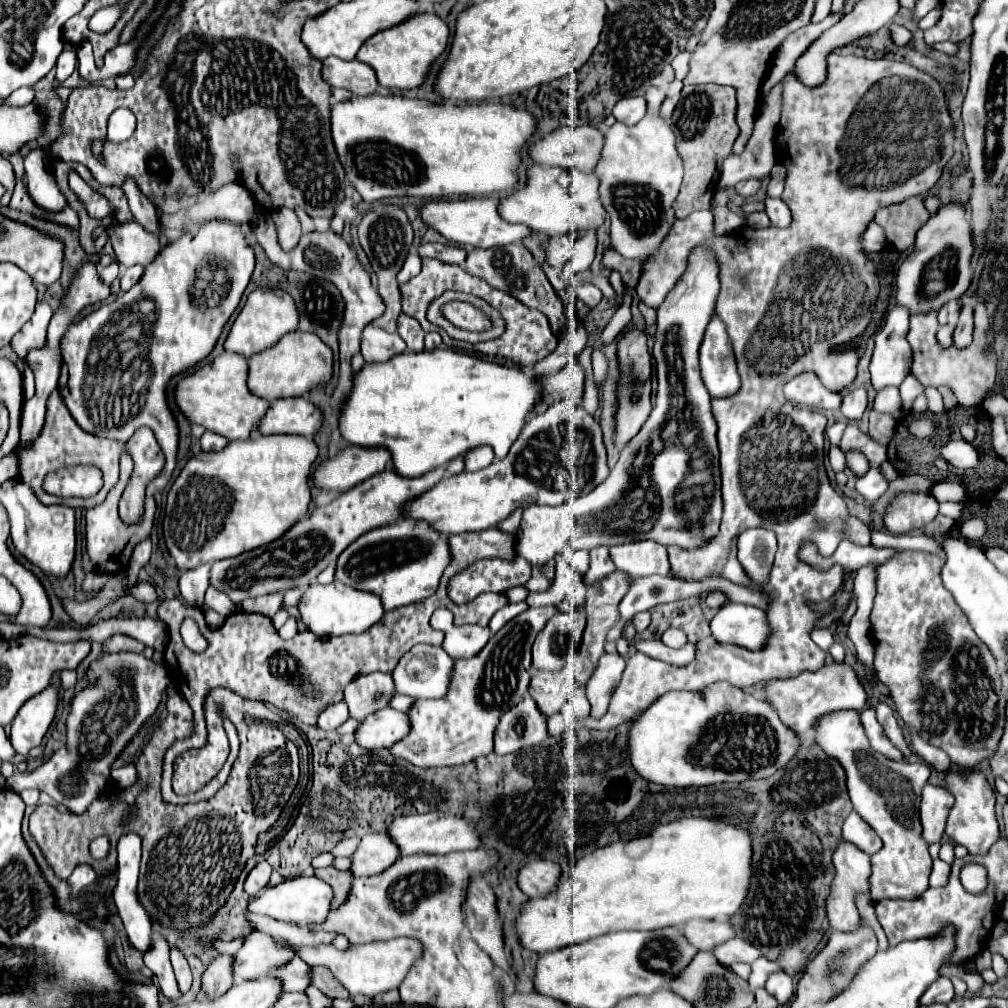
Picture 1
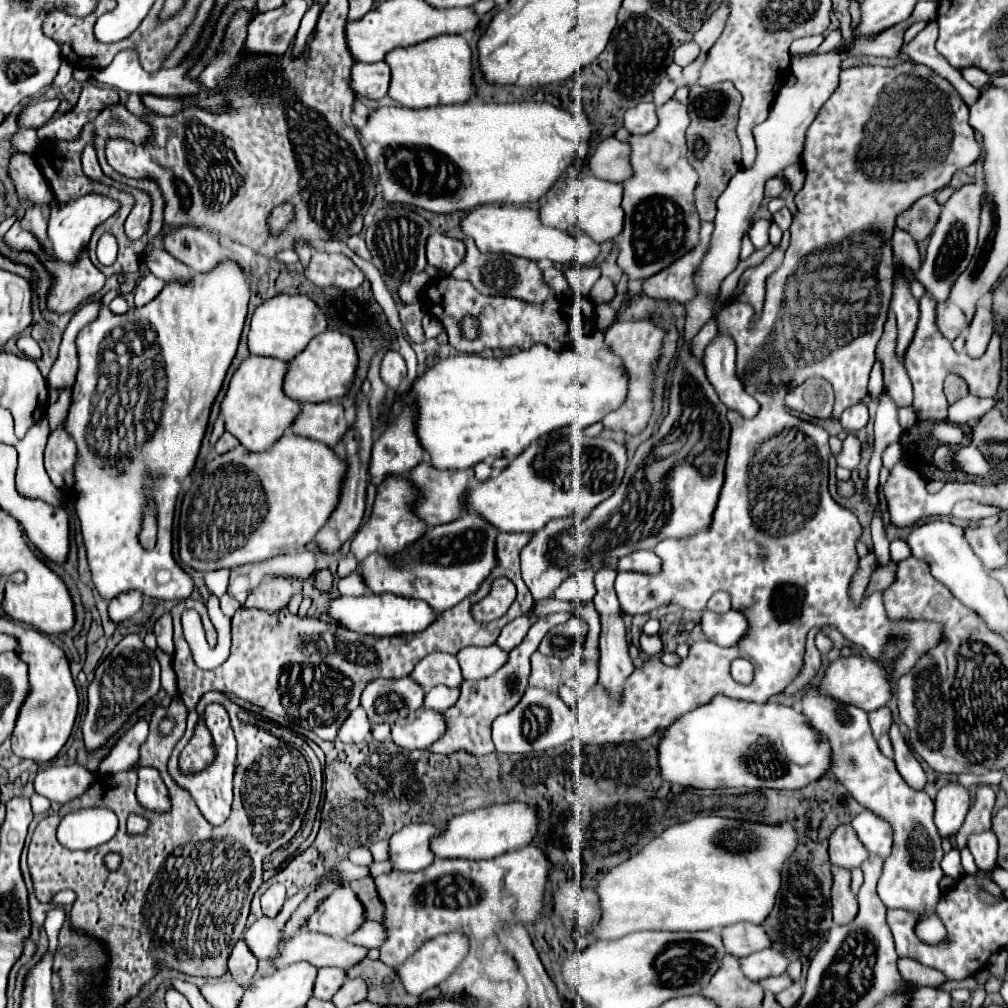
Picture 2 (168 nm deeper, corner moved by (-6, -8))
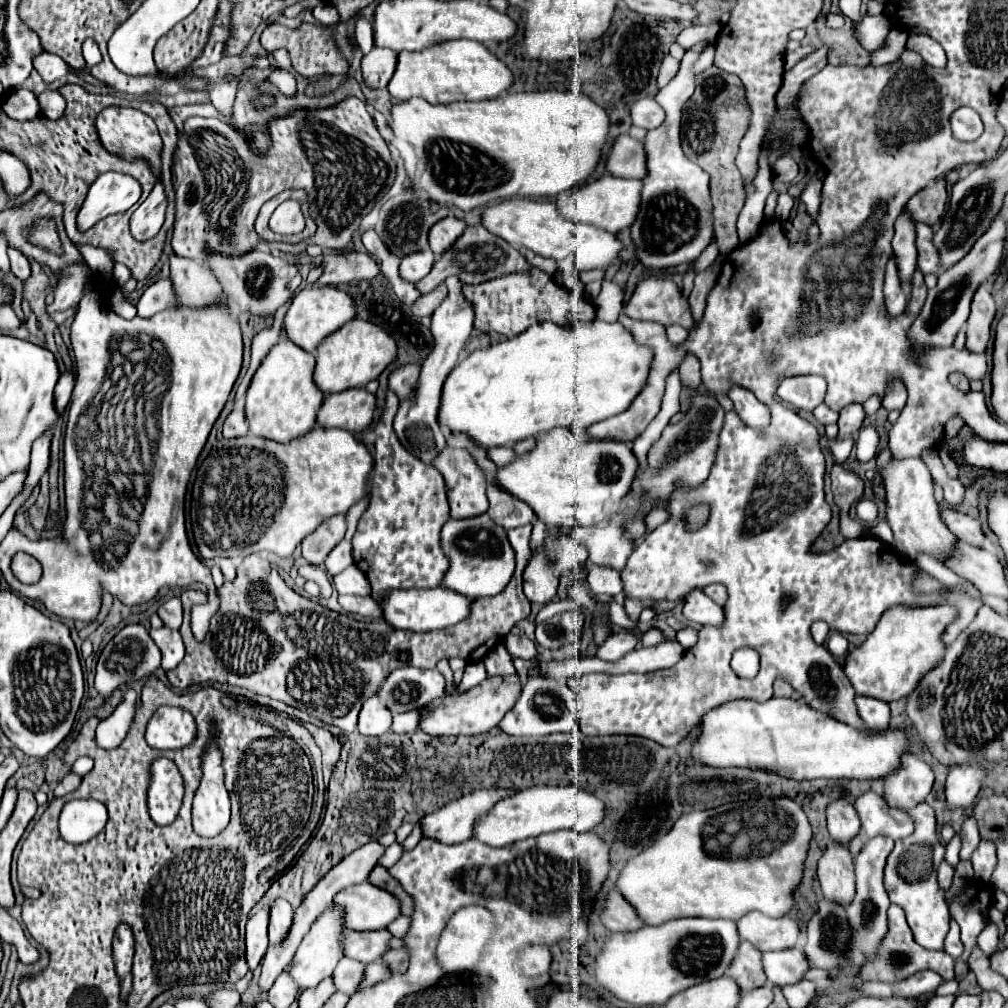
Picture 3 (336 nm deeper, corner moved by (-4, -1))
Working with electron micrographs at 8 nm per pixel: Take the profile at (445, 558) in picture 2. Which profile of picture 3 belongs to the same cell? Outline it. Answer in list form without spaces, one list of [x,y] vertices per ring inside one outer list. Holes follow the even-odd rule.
[[[487,513],[467,519],[449,519],[441,529],[441,549],[449,559],[449,569],[439,583],[441,589],[477,599],[483,595],[497,595],[513,575],[515,555],[509,547],[507,533]]]

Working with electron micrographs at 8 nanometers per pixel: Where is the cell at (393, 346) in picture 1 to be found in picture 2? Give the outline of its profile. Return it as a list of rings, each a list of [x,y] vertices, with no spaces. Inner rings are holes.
[[[387,352],[381,362],[381,378],[391,392],[399,392],[403,378],[407,376],[405,360],[399,352]]]

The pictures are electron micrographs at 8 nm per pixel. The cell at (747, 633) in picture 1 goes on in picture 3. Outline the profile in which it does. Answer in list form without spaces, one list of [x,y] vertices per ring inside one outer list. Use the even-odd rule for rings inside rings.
[[[693,591],[685,599],[683,615],[699,625],[711,625],[711,627],[721,627],[725,623],[725,613],[723,607],[713,603],[703,591]]]

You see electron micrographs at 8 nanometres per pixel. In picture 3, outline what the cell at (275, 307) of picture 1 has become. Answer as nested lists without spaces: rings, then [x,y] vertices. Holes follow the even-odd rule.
[[[307,287],[293,297],[293,303],[287,315],[283,317],[283,327],[291,343],[309,353],[315,353],[317,345],[321,343],[321,339],[325,339],[325,335],[333,333],[351,319],[353,319],[353,303],[349,303],[349,295],[345,295],[345,291],[337,291],[333,287],[321,287],[321,289]]]

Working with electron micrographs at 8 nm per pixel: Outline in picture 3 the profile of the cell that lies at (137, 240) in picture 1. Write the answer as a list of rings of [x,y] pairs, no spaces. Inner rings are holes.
[[[169,255],[169,267],[175,295],[183,305],[205,307],[215,301],[225,301],[221,285],[203,263]]]

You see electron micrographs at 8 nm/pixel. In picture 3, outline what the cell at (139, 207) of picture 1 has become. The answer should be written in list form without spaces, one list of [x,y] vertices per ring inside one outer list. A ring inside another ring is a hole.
[[[251,249],[239,257],[225,257],[213,253],[209,255],[209,269],[221,283],[225,295],[233,299],[241,307],[241,311],[257,315],[273,315],[289,297],[293,297],[295,289],[301,285],[301,275],[295,265],[263,249]]]

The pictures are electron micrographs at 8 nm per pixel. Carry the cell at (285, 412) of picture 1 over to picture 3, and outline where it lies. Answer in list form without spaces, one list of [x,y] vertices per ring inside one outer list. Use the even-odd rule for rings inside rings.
[[[347,389],[325,395],[317,413],[317,425],[323,429],[345,429],[349,433],[363,431],[373,419],[375,397],[365,389]]]

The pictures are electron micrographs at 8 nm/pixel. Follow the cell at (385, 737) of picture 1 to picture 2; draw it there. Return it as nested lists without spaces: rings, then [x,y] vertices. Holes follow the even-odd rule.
[[[419,708],[407,718],[393,724],[391,740],[407,750],[427,748],[431,746],[431,742],[437,742],[441,738],[443,730],[447,730],[447,724],[443,722],[443,712]]]

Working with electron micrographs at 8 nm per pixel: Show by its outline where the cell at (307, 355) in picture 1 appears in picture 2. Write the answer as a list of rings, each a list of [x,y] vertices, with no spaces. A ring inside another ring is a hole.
[[[327,330],[315,336],[309,346],[289,362],[289,372],[285,376],[285,392],[299,402],[331,402],[349,394],[355,382],[359,364],[359,354],[355,350],[355,342],[347,338],[347,334],[339,334],[337,330]]]

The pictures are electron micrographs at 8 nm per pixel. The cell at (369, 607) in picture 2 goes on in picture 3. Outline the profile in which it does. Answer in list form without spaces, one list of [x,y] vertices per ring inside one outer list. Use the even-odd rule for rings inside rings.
[[[395,589],[395,591],[385,591],[375,603],[381,609],[381,619],[395,629],[433,631],[433,629],[451,627],[453,623],[465,619],[465,615],[469,613],[471,599],[465,599],[463,595],[445,589],[413,589],[413,591]]]

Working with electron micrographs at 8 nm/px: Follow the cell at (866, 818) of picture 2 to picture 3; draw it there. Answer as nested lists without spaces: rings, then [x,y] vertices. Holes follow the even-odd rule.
[[[867,791],[855,801],[861,827],[867,837],[887,835],[891,839],[903,839],[913,833],[913,821],[905,811],[891,807],[879,793]]]

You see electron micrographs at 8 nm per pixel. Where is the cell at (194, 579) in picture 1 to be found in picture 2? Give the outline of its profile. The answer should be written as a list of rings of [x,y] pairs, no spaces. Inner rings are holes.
[[[217,570],[217,572],[207,572],[205,576],[205,584],[209,588],[211,594],[215,596],[223,596],[227,592],[227,584],[229,584],[229,570]]]

